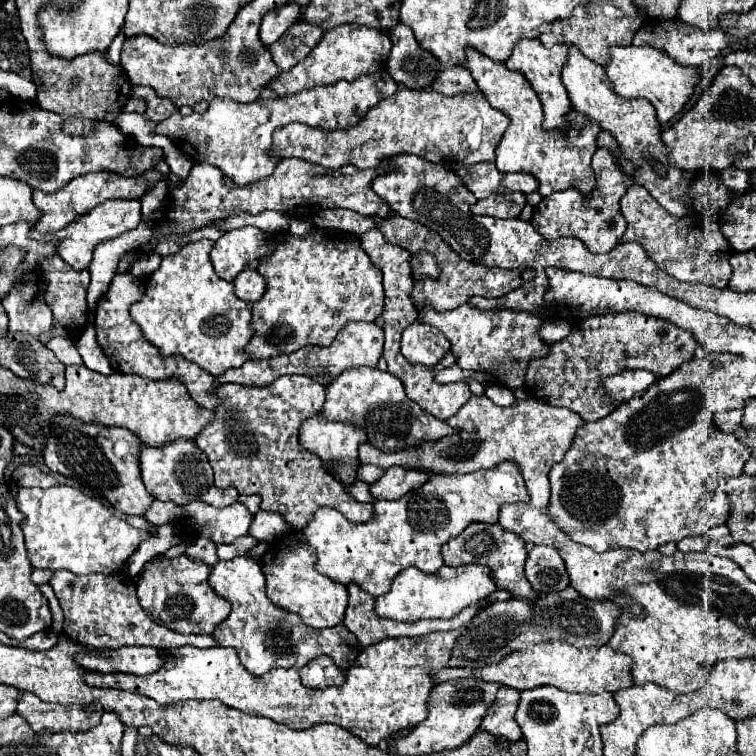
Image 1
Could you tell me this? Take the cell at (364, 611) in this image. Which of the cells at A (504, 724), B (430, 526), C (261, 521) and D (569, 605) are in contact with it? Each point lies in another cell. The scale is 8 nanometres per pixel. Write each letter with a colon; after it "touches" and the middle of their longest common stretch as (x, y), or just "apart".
A: apart
B: touches (361, 589)
C: apart
D: touches (425, 634)

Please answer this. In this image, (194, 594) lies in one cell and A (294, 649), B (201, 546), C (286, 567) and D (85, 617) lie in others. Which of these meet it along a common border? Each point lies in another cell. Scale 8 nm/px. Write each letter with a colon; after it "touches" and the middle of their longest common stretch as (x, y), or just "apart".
A: touches (220, 595)
B: touches (196, 560)
C: apart
D: touches (159, 622)

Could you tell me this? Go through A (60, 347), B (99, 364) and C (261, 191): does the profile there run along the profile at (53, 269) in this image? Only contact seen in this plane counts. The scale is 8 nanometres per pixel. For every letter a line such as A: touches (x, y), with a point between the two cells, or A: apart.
A: touches (62, 336)
B: touches (81, 331)
C: touches (87, 287)

